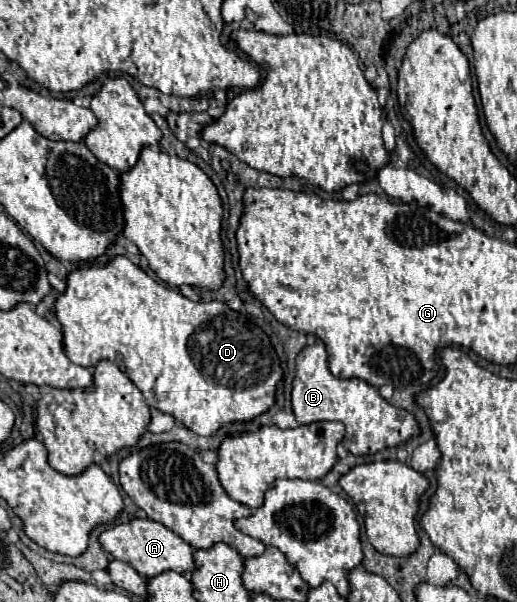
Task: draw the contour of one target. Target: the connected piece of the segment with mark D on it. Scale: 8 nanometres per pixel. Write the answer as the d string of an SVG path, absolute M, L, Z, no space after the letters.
M113 257L107 265L89 265L85 269L77 269L73 273L67 275L67 287L65 291L55 299L55 317L57 321L61 323L61 329L63 329L63 349L65 349L65 355L73 361L73 363L79 363L83 367L91 367L95 365L99 359L109 359L113 361L135 385L137 389L143 393L145 401L149 407L155 407L163 413L169 413L173 415L179 423L183 423L187 429L191 429L193 433L197 435L203 435L203 437L211 437L221 425L225 423L233 423L233 421L249 421L261 413L265 413L273 401L275 401L275 385L277 381L283 377L283 371L281 371L281 365L279 365L279 359L273 351L273 345L269 341L269 337L255 325L251 323L245 315L229 309L225 303L221 301L191 301L187 297L183 297L177 289L169 289L167 285L163 283L157 283L155 279L151 279L143 269L139 269L137 265L133 265L127 257Z

